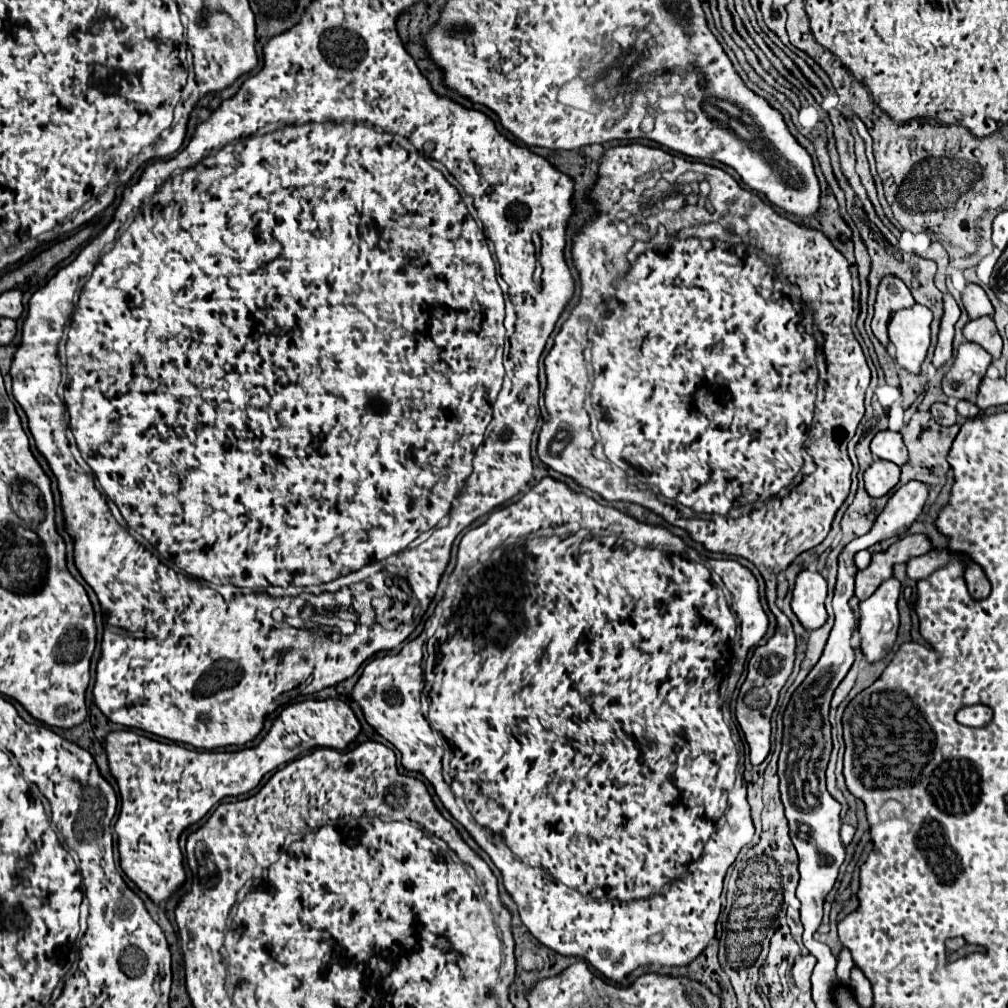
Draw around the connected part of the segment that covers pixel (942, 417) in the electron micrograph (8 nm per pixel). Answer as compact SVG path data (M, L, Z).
M936 402L936 404L932 404L930 412L932 412L934 420L936 420L940 426L952 426L952 424L958 422L958 412L956 412L956 408L952 408L952 406L948 406L948 404Z

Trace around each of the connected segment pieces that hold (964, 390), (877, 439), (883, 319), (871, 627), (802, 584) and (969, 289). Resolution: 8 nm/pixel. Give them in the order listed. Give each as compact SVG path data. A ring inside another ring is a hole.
M974 342L960 344L950 372L942 378L944 394L958 400L976 402L980 382L990 362L992 362L992 356L980 344L974 344Z
M882 430L872 438L870 444L872 454L876 454L882 460L890 460L898 466L908 462L908 452L906 446L902 442L902 434L900 432L892 432L892 430Z
M886 276L878 286L878 298L874 304L874 318L872 318L872 332L880 340L882 346L888 346L888 322L894 312L912 308L916 304L910 288L896 276Z
M888 578L868 600L860 602L860 650L874 664L882 660L894 646L898 634L898 594L902 586L896 578Z
M802 570L798 574L794 586L792 610L804 624L804 628L816 630L826 622L828 618L824 608L826 594L828 594L828 584L818 570Z
M978 284L966 286L966 290L962 292L962 302L964 302L964 308L966 308L970 320L994 314L994 308L992 308L986 292Z

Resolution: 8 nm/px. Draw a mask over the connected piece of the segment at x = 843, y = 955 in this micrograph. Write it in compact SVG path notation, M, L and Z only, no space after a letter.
M842 948L840 954L838 954L838 964L836 964L836 974L838 974L838 980L846 986L850 986L850 970L852 970L854 962L852 962L852 954Z

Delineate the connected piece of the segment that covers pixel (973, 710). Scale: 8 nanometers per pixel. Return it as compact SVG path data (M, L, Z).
M976 704L976 706L964 706L958 714L956 720L964 726L986 726L992 722L992 708L988 708L986 704Z

